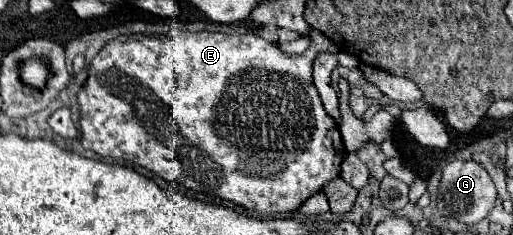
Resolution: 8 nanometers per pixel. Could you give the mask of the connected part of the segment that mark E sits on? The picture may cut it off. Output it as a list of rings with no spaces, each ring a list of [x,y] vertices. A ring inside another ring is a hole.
[[[171,31],[167,35],[123,35],[113,41],[109,41],[91,61],[89,65],[89,77],[85,85],[81,87],[77,99],[79,99],[79,111],[81,111],[81,143],[85,149],[95,151],[101,157],[111,157],[117,161],[127,161],[131,165],[141,165],[149,169],[155,175],[161,175],[165,181],[183,185],[185,189],[213,195],[225,201],[231,201],[247,211],[257,211],[259,215],[277,215],[277,213],[289,213],[297,209],[307,197],[319,193],[335,175],[341,173],[341,161],[347,155],[347,149],[343,145],[343,139],[335,127],[335,121],[325,113],[319,91],[313,83],[313,63],[321,51],[336,53],[335,45],[323,33],[311,35],[311,47],[303,55],[287,55],[281,51],[279,43],[269,43],[263,37],[257,37],[253,33],[247,35],[225,35],[225,33],[213,33],[213,31]]]

